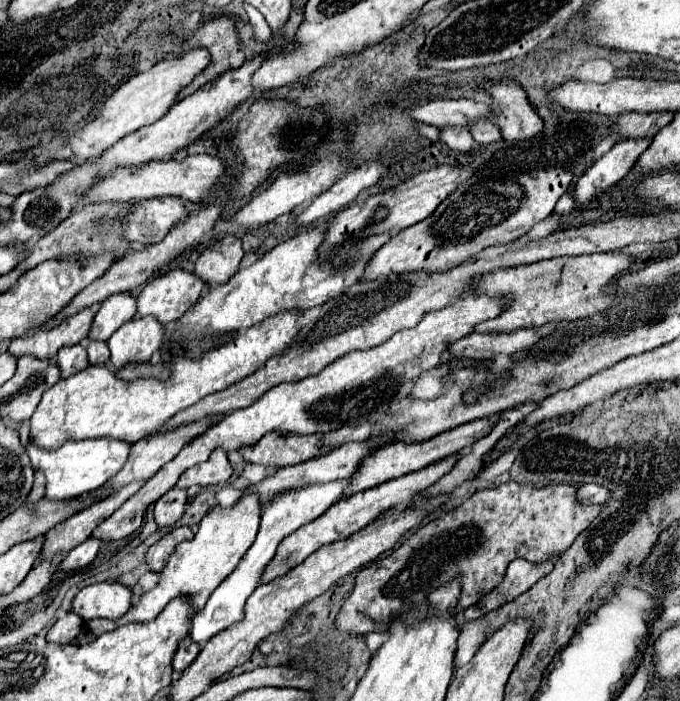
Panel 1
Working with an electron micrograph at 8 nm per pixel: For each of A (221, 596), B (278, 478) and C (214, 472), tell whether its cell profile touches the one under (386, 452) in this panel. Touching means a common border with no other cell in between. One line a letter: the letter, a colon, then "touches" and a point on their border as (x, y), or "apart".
A: touches (346, 487)
B: touches (360, 461)
C: apart

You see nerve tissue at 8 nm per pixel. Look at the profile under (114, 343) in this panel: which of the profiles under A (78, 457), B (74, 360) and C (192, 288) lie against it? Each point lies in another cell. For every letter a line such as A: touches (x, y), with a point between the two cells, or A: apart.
A: apart
B: apart
C: touches (151, 316)

